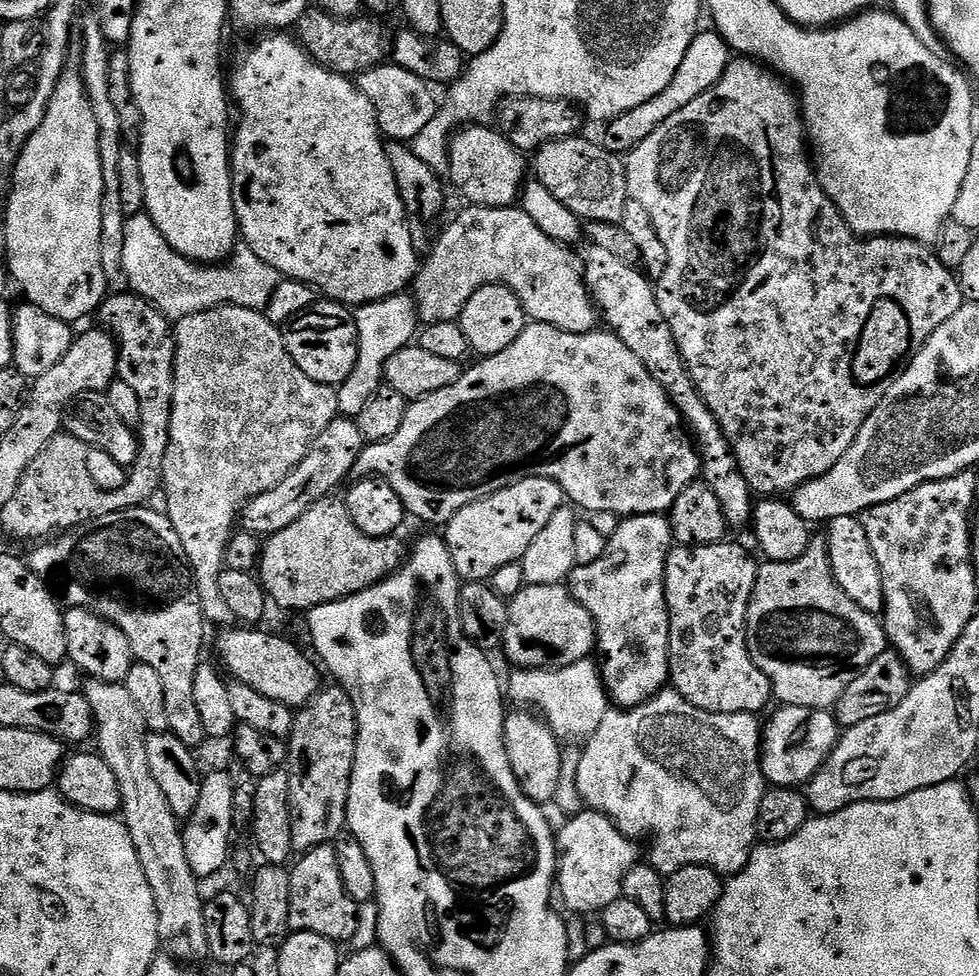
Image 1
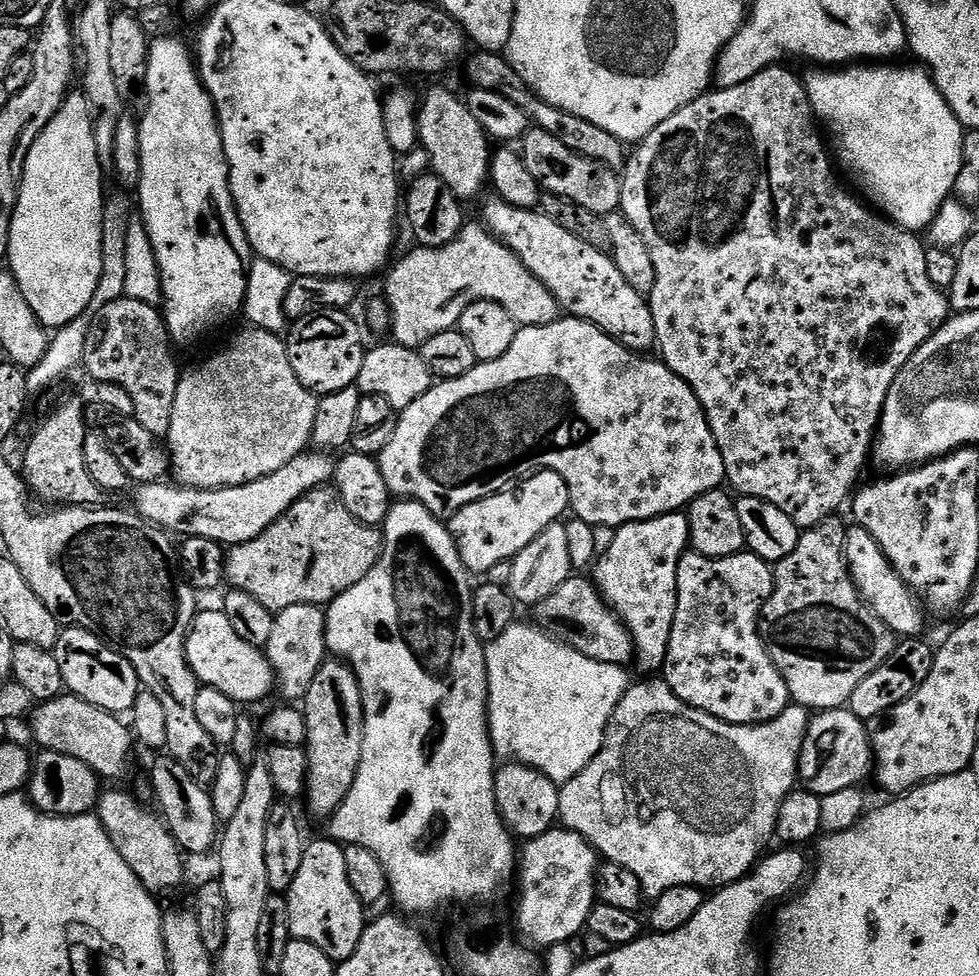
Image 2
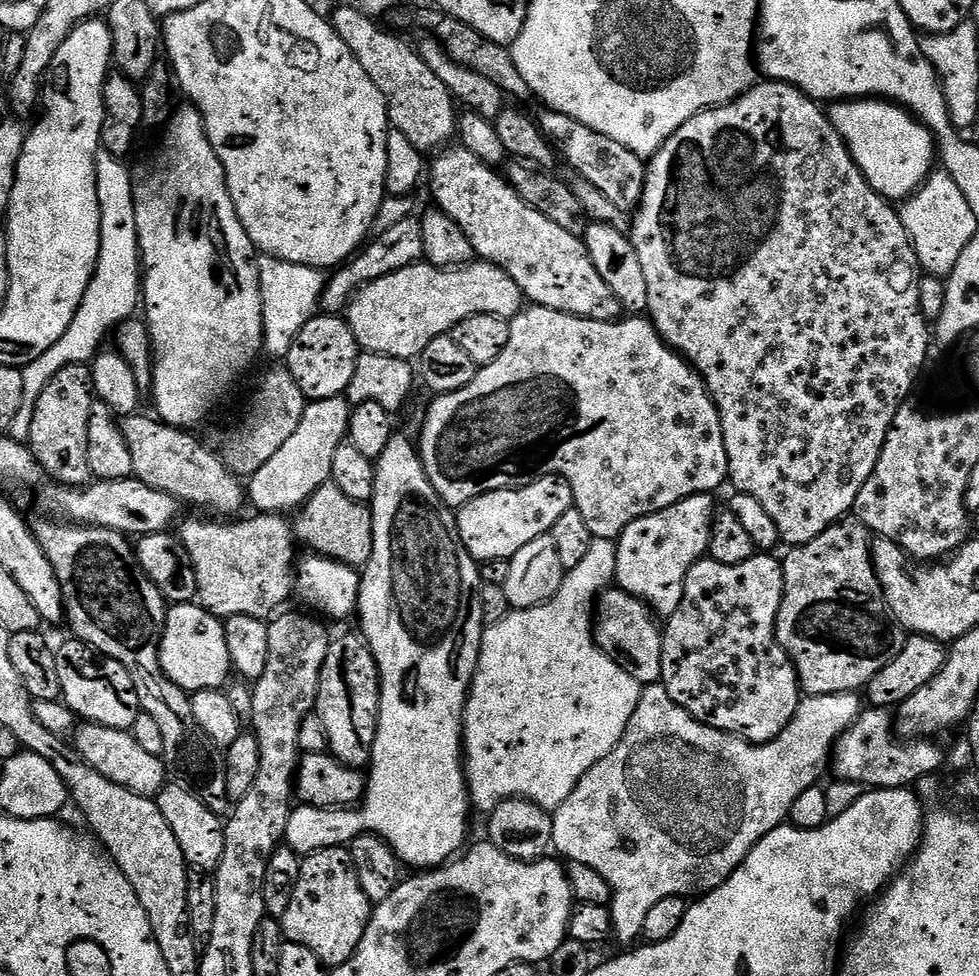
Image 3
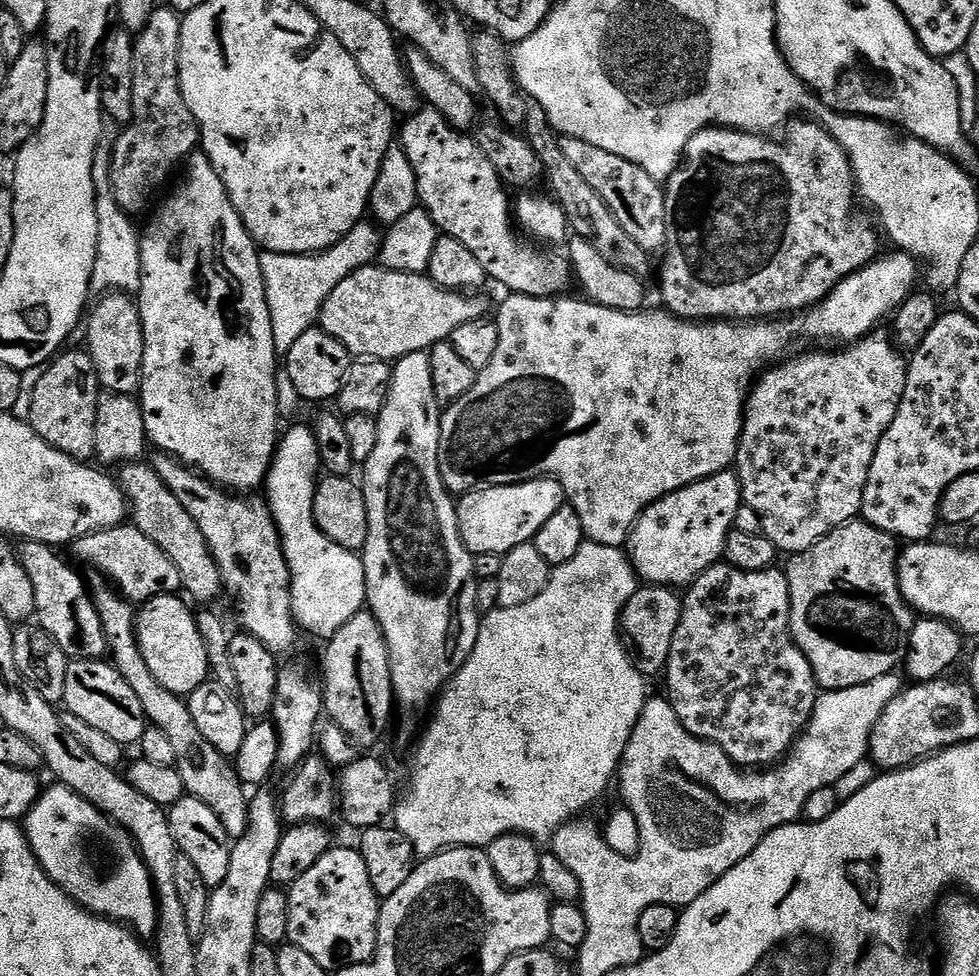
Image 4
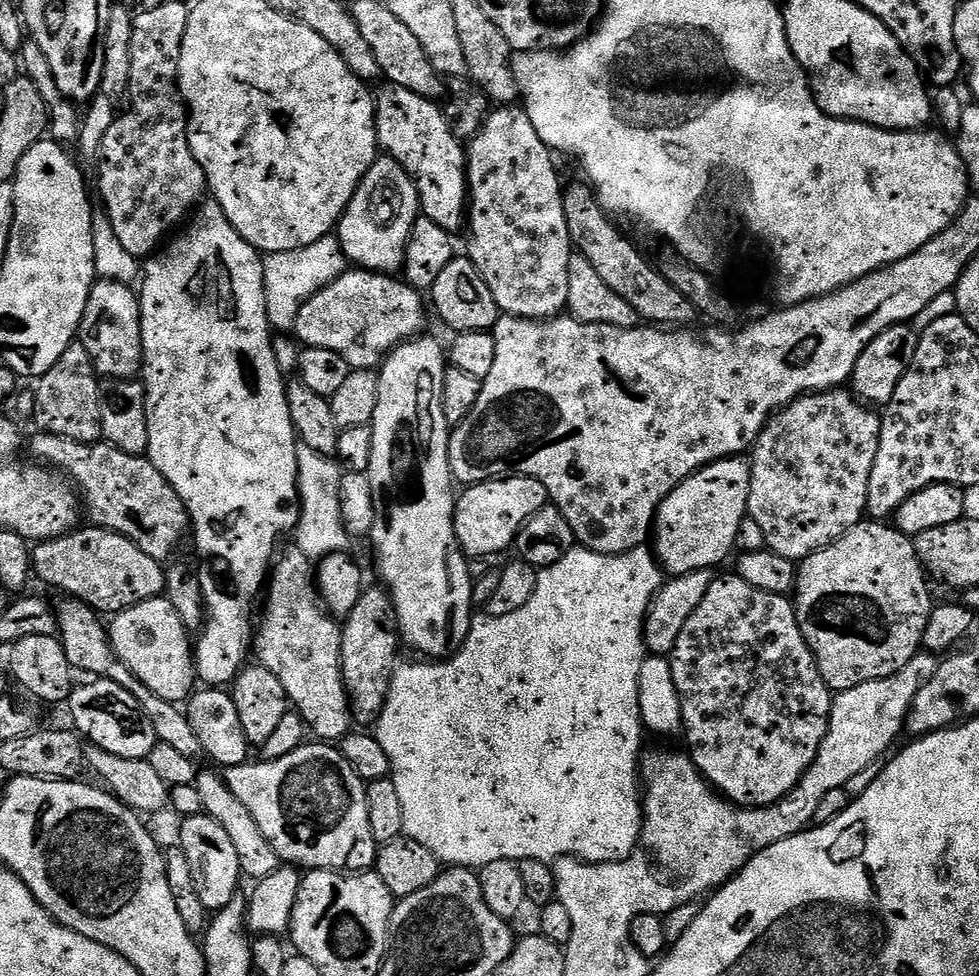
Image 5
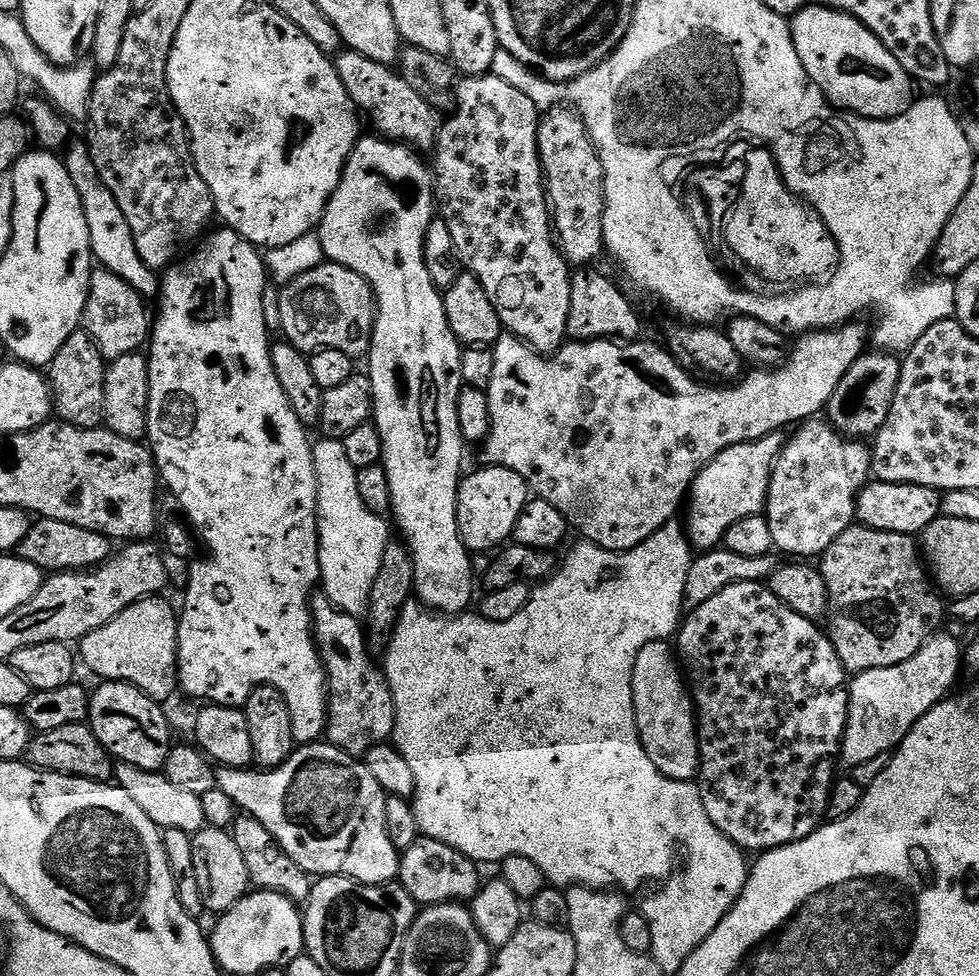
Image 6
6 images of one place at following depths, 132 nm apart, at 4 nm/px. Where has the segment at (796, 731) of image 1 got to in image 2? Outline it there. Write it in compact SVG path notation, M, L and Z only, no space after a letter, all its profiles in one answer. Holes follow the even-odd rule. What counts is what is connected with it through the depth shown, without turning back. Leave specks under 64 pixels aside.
M826 708L817 711L809 719L808 729L800 751L800 770L798 780L807 791L822 797L834 794L838 790L850 790L863 785L873 771L872 738L870 728L865 721L842 708Z

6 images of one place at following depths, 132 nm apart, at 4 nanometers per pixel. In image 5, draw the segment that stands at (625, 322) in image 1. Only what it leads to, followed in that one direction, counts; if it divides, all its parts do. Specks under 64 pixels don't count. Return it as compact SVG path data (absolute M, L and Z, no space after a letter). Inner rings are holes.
M385 83L384 89L375 93L376 101L376 142L392 159L400 163L409 178L416 183L416 193L420 195L422 215L430 222L438 222L442 230L456 234L466 224L468 207L468 158L465 145L454 135L444 116L444 109L435 100L427 100L397 84Z

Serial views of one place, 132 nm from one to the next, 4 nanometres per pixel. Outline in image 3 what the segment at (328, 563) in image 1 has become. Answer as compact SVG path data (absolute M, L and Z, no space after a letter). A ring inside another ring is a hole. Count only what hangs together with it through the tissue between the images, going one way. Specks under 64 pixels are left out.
M331 482L323 484L303 508L295 513L296 536L305 544L305 549L313 553L328 556L351 568L363 569L370 562L374 550L374 526L372 510L368 504L354 502L354 498L346 498L342 490ZM252 514L249 520L239 520L216 522L220 524L211 524L208 520L188 520L179 525L178 535L182 546L186 546L186 554L190 554L196 575L198 603L205 610L221 618L246 614L250 618L267 621L273 613L287 605L284 603L288 595L294 592L294 565L298 560L298 551L292 545L292 528L280 514Z

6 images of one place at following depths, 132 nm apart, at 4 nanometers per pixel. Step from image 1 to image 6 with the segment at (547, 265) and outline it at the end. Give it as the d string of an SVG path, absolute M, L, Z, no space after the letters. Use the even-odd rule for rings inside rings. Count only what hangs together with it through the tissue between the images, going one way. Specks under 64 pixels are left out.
M325 262L314 270L306 270L289 284L283 285L280 291L280 328L284 331L283 339L301 348L304 353L311 354L320 348L342 350L342 354L353 358L364 358L372 344L372 327L376 321L376 298L372 295L372 287L368 279L354 270L341 264Z

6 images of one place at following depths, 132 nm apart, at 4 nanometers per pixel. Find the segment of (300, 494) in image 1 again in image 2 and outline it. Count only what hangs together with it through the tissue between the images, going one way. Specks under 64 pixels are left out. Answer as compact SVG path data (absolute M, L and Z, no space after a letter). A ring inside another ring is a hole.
M305 450L286 462L286 466L274 470L274 474L266 474L257 480L232 482L229 488L167 488L164 482L142 484L135 489L131 507L147 524L177 537L180 535L180 538L197 536L221 546L245 544L274 526L274 522L278 522L278 518L282 518L282 514L306 493L325 487L335 477L336 460L328 456L331 455L324 450Z

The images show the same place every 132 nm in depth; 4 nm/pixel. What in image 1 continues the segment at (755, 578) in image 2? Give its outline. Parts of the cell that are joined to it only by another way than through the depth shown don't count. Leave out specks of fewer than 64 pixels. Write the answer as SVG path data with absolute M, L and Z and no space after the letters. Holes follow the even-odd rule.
M731 542L711 544L710 546L698 546L697 548L676 546L673 547L672 551L668 554L666 574L664 575L664 589L666 590L668 617L670 618L670 646L668 647L668 675L670 677L670 684L675 692L682 694L682 698L686 698L686 702L690 702L694 706L698 706L707 712L725 712L726 714L751 712L753 714L760 714L763 713L762 710L768 703L773 703L774 697L770 682L766 678L766 674L762 674L762 670L758 670L758 666L754 666L754 662L748 653L748 631L746 630L746 622L748 621L750 598L752 597L754 582L756 581L757 567L757 561L752 561L751 554L748 553L742 545L731 544Z

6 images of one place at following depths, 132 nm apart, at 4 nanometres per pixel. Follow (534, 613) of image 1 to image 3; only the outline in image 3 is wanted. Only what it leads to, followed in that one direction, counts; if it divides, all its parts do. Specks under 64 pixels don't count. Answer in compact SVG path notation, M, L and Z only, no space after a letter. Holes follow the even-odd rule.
M619 586L609 587L600 593L594 605L594 623L592 626L592 635L596 637L596 645L604 651L610 659L618 662L630 678L634 678L641 686L661 683L662 674L662 642L664 634L661 625L651 608L644 601L634 598L630 594L623 592Z

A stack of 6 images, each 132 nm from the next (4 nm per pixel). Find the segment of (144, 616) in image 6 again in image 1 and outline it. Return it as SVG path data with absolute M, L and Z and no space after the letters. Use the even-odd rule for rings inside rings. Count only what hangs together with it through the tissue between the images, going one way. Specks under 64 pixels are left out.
M232 626L221 631L224 633L216 640L216 652L220 655L223 671L231 679L250 686L250 690L258 690L258 694L274 698L274 702L282 702L293 710L303 708L322 687L317 661L311 655L308 657L298 645L272 632L256 631L260 630L252 626Z

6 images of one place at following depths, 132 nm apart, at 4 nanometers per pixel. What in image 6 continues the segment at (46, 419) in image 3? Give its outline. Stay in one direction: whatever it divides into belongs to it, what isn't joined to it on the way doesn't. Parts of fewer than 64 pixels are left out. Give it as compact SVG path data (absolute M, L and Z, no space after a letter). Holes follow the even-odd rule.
M78 330L62 342L62 350L46 365L48 389L52 392L52 410L61 424L79 428L98 428L104 423L104 369L106 361L94 346L90 334Z

